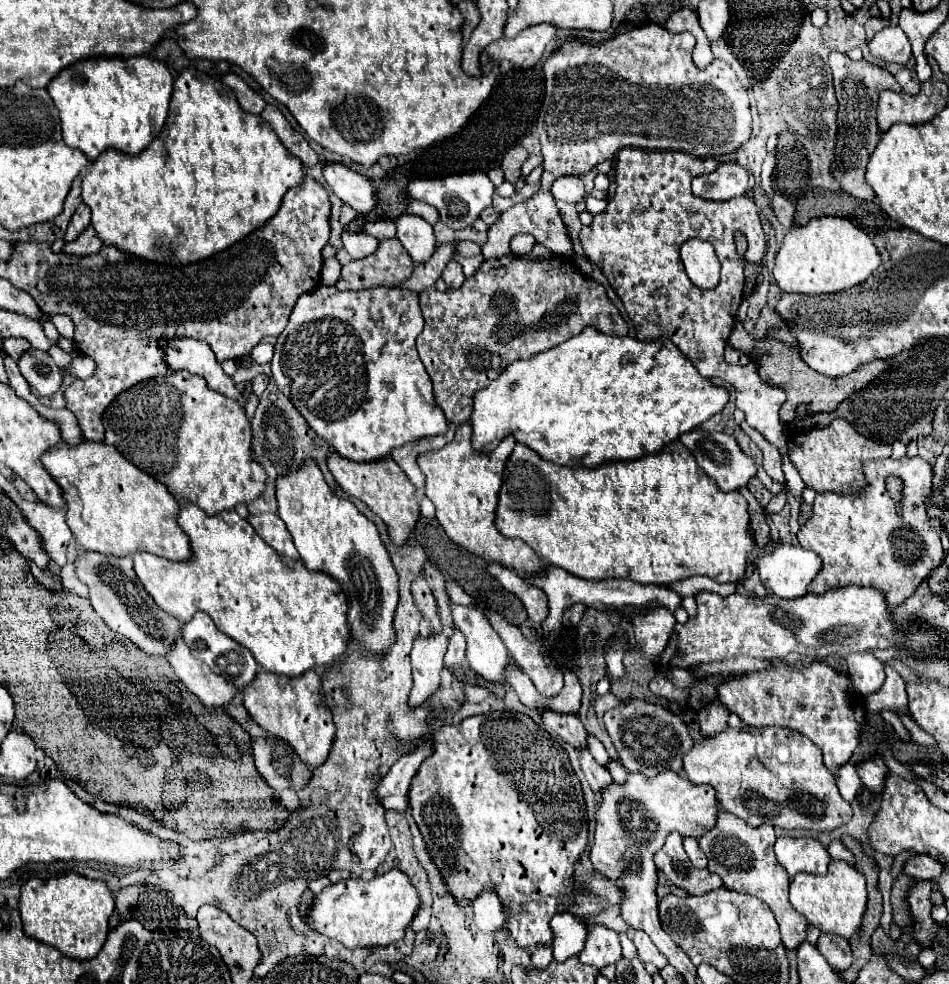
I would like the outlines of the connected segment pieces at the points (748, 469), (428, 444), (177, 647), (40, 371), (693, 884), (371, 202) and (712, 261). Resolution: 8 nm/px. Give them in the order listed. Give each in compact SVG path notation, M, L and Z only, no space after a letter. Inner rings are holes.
M696 428L694 432L680 436L680 442L692 452L692 456L696 458L702 472L708 478L712 478L722 492L738 490L742 486L746 486L750 478L756 476L756 466L752 464L752 460L748 460L748 456L744 456L744 452L740 452L740 446L736 444L736 440L730 434L724 434L724 432L712 434L712 432L706 432L702 428Z
M449 423L449 425L451 425L450 429L443 435L422 438L421 440L416 440L416 442L408 442L408 444L404 444L404 446L400 446L400 448L394 448L392 454L390 454L390 458L402 468L402 472L408 476L408 480L410 480L418 490L424 488L426 478L424 478L424 474L420 472L420 468L418 468L418 464L416 464L416 456L430 450L439 450L451 442L455 436L457 427L455 426L454 430L454 428L452 428L454 424Z
M178 636L172 642L166 654L166 660L174 668L174 674L178 676L178 680L184 682L184 686L192 694L196 694L202 700L202 704L208 708L226 706L238 692L238 688L232 688L232 684L228 684L222 676L216 676L214 672L210 672L210 668L204 662L196 660L188 652L188 646L182 640L182 636Z
M30 348L18 360L18 368L20 368L22 376L26 378L26 382L40 396L52 396L62 384L60 368L54 364L54 360L48 356L48 352Z
M672 832L666 838L666 844L656 852L654 862L658 870L662 870L672 884L676 884L678 888L684 888L690 894L706 894L724 886L720 876L710 874L708 870L692 868L682 848L682 836L676 832Z
M326 164L324 180L336 196L356 212L368 214L376 206L376 188L368 178L344 164Z
M688 240L680 248L682 262L686 266L688 278L698 286L698 288L714 288L714 266L720 266L714 248L708 242L700 240Z

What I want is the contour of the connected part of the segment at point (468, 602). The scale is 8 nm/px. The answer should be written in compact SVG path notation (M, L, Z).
M448 580L446 582L448 584L448 596L450 596L450 600L456 604L464 604L464 606L474 606L474 600L472 600L472 596L470 594L466 594L464 590L462 590L462 586L460 584L456 584L454 580Z

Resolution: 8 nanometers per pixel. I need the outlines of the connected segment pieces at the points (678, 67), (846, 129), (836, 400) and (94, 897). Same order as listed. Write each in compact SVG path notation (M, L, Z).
M646 24L600 44L568 40L544 62L546 90L536 122L544 156L540 190L532 198L508 208L500 216L500 220L490 226L488 242L482 246L484 258L506 256L508 242L516 234L534 236L538 244L558 256L572 254L572 238L551 194L552 182L566 174L580 176L584 172L590 172L600 162L616 156L622 148L632 146L642 150L678 150L698 158L718 158L738 150L750 138L752 116L748 90L740 84L730 64L722 60L714 60L704 72L698 70L692 64L694 44L696 38L690 32L672 34L660 24Z
M836 50L830 54L830 68L834 74L834 90L838 100L838 134L836 134L836 150L834 150L836 158L832 162L830 174L836 182L840 182L842 190L848 192L850 196L860 200L874 200L876 194L866 184L864 174L866 174L866 164L870 162L870 156L880 140L876 102L882 90L902 90L902 88L898 86L898 82L888 70L874 66L866 60L854 62L846 54Z
M735 321L732 334L730 334L730 342L728 342L732 348L738 348L740 352L750 352L748 356L750 358L760 358L760 368L758 368L758 374L764 382L768 384L774 384L778 388L782 388L786 392L786 402L782 404L780 408L780 420L786 424L790 420L794 420L794 410L798 404L810 404L812 406L812 412L818 414L818 412L832 412L842 400L846 400L850 394L854 394L856 390L862 390L866 388L872 380L876 380L876 376L884 374L890 364L886 360L874 360L874 362L868 362L860 368L856 368L854 372L850 372L848 376L840 376L840 378L828 378L828 376L822 376L814 370L810 370L810 366L802 360L800 356L800 346L790 346L786 342L780 342L780 340L772 340L772 338L764 338L764 340L752 340L742 322Z
M68 874L46 882L32 878L22 886L20 916L24 934L58 948L68 958L90 960L102 950L110 930L108 920L114 910L114 894L104 880L90 880L80 874Z

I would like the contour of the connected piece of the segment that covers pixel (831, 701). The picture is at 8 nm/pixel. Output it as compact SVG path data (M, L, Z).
M774 658L762 672L742 674L718 688L718 700L738 714L744 724L784 726L808 736L824 754L824 764L836 772L836 768L850 760L858 748L858 738L864 722L864 698L852 688L848 676L834 672L822 662L814 662L808 668L792 670L786 660Z

